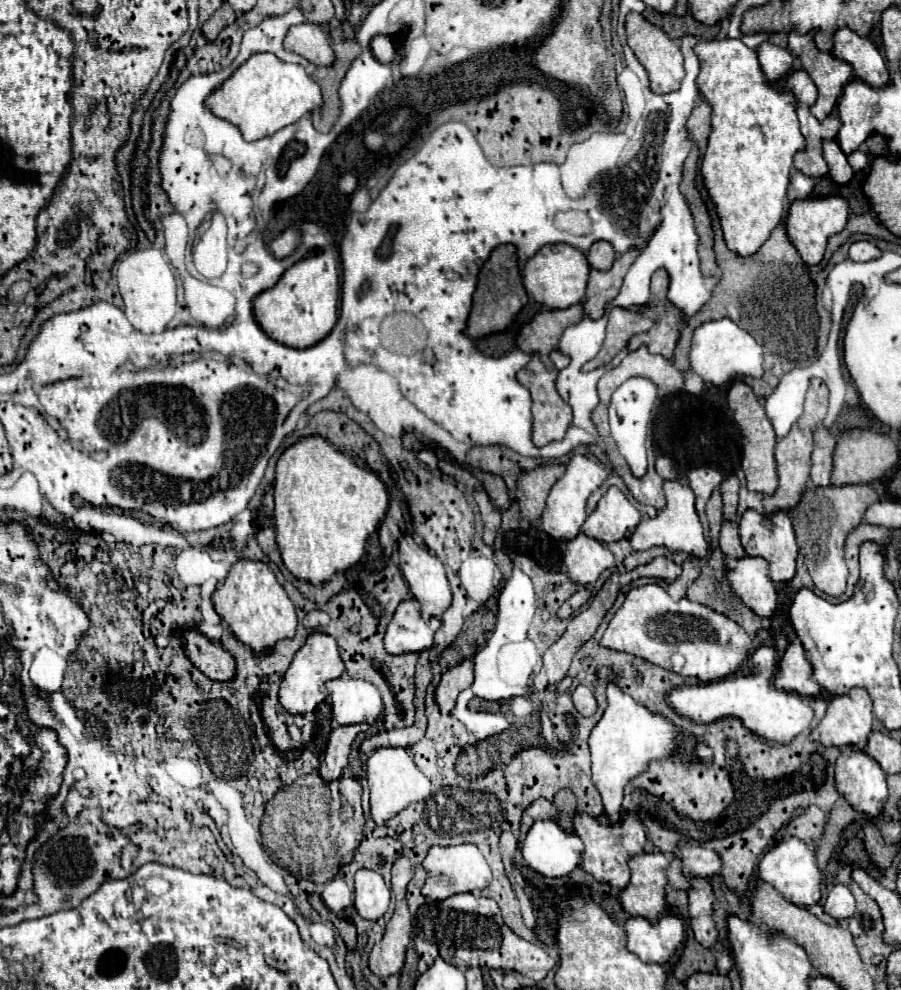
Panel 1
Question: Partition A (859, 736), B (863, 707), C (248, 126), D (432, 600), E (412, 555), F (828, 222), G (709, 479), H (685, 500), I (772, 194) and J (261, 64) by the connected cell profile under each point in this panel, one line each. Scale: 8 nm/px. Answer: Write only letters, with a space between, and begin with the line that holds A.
A B
C J
D E
F
G
H
I

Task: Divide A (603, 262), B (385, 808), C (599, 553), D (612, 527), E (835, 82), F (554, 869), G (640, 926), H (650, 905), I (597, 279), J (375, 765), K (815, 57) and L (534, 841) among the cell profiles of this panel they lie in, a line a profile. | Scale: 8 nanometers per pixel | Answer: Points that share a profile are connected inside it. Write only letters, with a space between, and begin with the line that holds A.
A
B J
C
D
E K
F L
G
H
I

